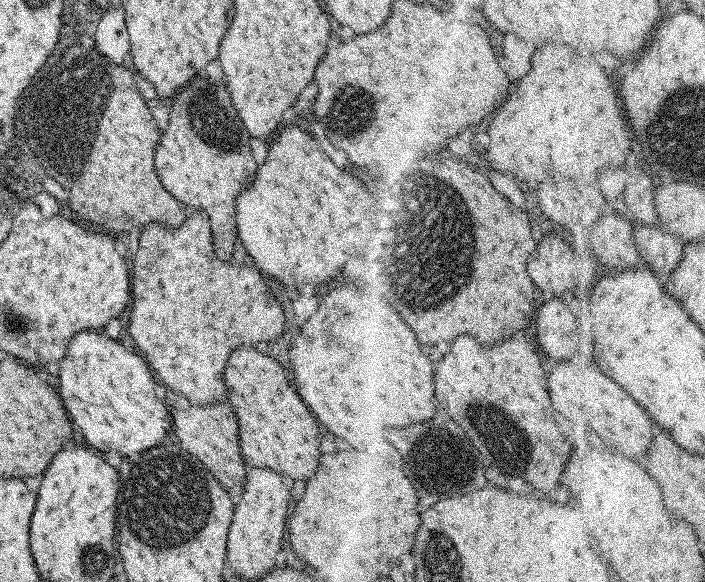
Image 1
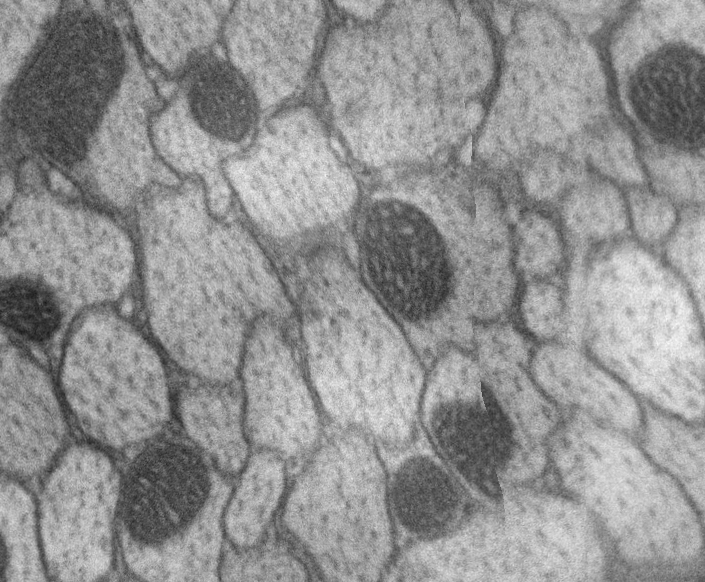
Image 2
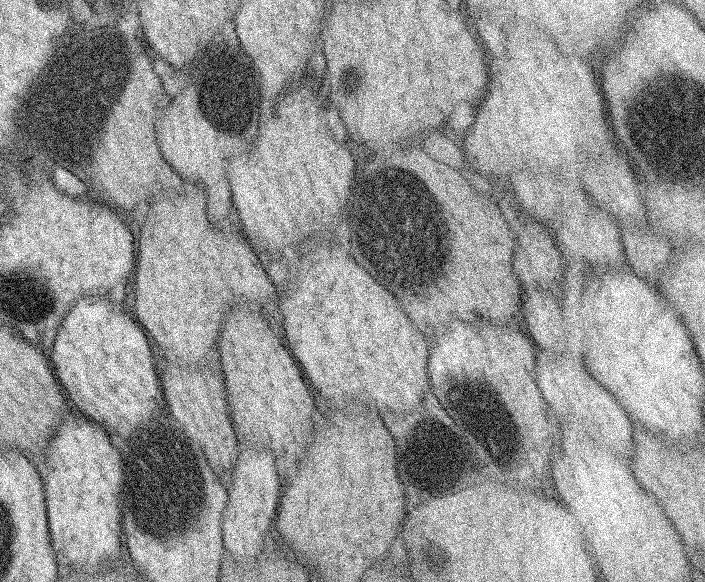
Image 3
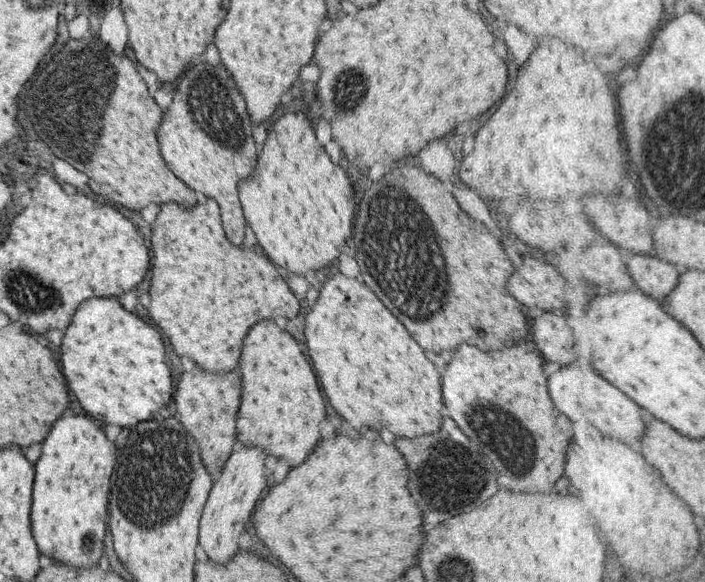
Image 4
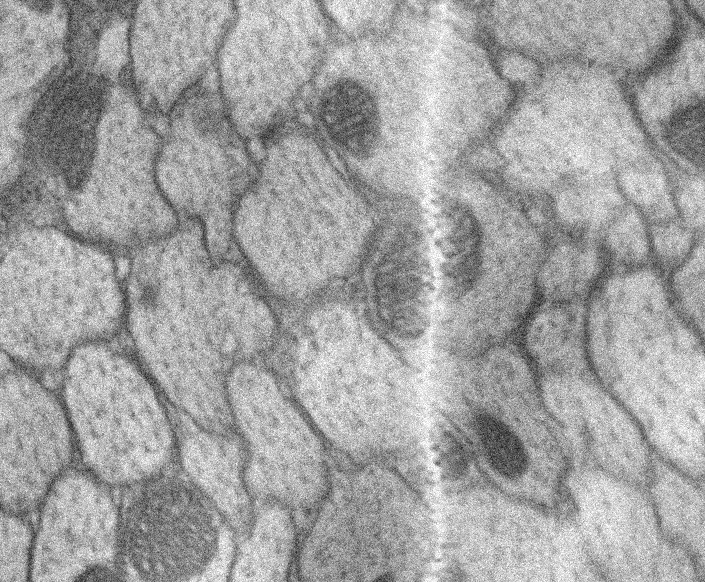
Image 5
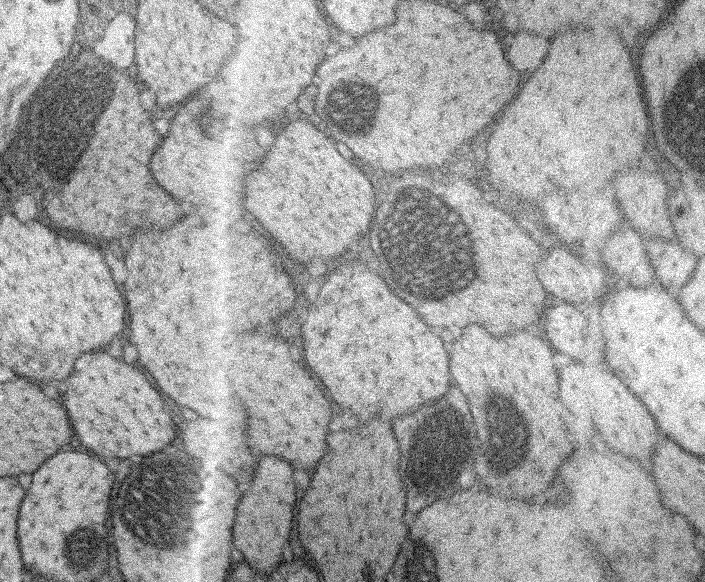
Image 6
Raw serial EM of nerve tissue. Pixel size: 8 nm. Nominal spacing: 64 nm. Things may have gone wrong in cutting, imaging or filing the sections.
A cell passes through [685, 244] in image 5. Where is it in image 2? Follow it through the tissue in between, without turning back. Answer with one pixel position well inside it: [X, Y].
[654, 217]

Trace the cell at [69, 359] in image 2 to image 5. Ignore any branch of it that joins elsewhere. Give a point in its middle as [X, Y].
[120, 427]

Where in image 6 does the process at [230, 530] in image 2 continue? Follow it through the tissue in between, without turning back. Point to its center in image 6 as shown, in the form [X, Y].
[264, 522]

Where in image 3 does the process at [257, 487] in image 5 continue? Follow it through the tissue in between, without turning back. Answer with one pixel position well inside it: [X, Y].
[265, 397]

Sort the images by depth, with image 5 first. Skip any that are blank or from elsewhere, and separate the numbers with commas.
5, 6, 1, 4, 3, 2

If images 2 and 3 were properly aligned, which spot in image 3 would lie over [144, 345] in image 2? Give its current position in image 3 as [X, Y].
[130, 324]

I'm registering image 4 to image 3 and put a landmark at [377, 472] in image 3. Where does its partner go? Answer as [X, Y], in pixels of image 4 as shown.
[383, 489]

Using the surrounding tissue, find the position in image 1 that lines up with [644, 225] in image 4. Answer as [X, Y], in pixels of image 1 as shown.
[643, 184]

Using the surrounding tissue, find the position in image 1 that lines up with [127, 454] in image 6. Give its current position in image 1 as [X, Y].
[130, 456]

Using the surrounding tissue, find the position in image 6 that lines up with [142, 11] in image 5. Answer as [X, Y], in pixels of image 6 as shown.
[147, 18]

